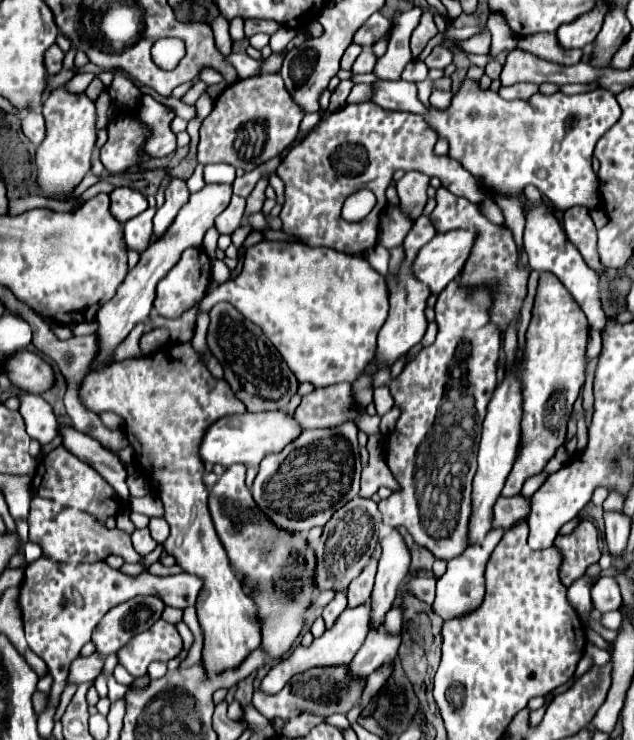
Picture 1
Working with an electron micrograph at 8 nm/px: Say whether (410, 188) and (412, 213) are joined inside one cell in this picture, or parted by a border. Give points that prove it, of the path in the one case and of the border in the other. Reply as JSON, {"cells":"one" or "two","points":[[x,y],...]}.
{"cells":"one","points":[[410,201]]}

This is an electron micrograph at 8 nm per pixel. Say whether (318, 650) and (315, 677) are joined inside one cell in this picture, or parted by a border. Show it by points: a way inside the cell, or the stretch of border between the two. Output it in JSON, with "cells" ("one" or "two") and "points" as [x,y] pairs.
{"cells":"two","points":[[258,689],[267,697],[272,697],[284,689],[284,686],[292,679],[292,676],[305,672],[314,666],[351,665]]}

